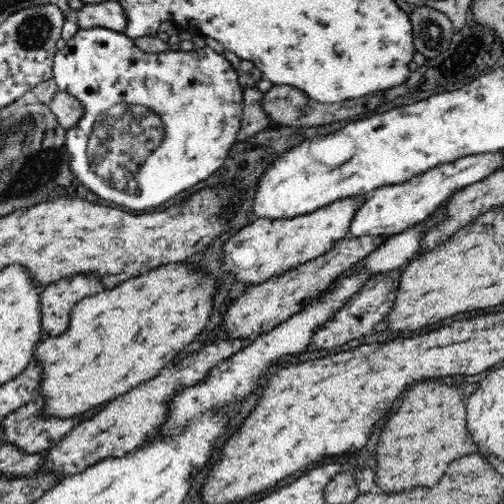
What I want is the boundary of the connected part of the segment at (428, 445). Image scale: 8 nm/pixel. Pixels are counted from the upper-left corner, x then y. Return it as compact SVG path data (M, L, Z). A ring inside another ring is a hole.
M424 381L424 384L418 384L418 386L414 386L412 390L406 392L406 398L402 400L398 412L382 428L380 442L377 444L379 469L376 480L381 492L392 493L412 489L416 486L436 486L445 473L446 467L452 461L458 460L462 456L480 452L479 446L473 441L466 428L467 401L464 398L464 388L458 390L454 384L450 383Z

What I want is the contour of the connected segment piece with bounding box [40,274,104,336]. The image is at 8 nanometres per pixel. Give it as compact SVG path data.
M80 274L62 278L46 286L46 290L40 294L42 334L44 336L62 334L70 324L70 312L74 304L98 292L104 292L102 282L92 276L80 276Z

